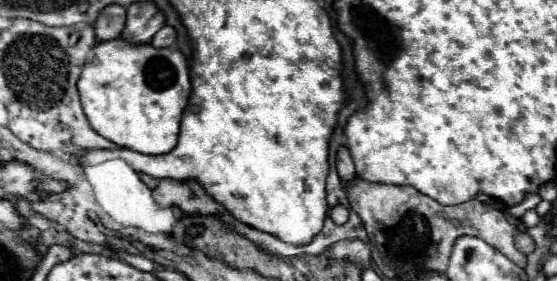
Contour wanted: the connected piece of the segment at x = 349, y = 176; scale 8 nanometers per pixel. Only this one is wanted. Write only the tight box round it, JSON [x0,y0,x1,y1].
[337,148,357,186]

